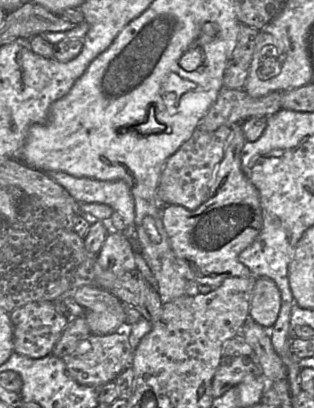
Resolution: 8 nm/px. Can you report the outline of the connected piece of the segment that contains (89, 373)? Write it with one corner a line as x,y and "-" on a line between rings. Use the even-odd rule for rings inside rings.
125,328
123,331
108,335
89,334
65,358
66,372
71,379
80,385
100,388
109,382
115,381
123,371
131,367
133,353
129,335

